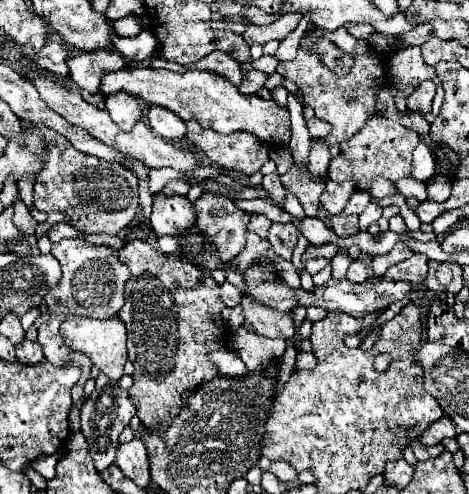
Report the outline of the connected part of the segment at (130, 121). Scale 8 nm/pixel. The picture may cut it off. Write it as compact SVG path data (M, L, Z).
M116 92L104 98L106 110L110 112L112 120L122 128L122 130L132 130L136 122L142 120L142 108L136 96L128 92Z

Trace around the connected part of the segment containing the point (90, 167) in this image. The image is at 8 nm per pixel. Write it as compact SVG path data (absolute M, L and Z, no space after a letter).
M44 124L32 126L32 132L44 134L48 142L48 158L34 182L34 208L40 212L64 212L80 232L118 234L128 226L138 212L138 178L116 162L106 162L78 152L62 134Z

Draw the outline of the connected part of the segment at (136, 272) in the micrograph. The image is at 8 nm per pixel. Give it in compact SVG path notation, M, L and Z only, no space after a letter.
M130 240L118 252L118 260L130 268L130 280L124 288L124 306L118 312L120 320L128 330L128 358L134 364L134 386L128 390L136 404L136 414L146 428L156 424L168 424L176 414L182 398L192 394L204 380L218 376L218 370L208 362L208 346L218 346L226 340L226 328L222 322L222 310L226 304L220 300L220 286L212 280L208 272L196 264L176 256L162 254L146 240Z

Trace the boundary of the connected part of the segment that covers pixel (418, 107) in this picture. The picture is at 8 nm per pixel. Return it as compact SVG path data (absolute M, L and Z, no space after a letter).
M432 80L422 82L422 86L416 88L410 94L410 98L406 100L408 110L420 112L420 114L428 114L430 112L430 106L432 106L432 100L434 100L434 94L436 94L436 84Z

